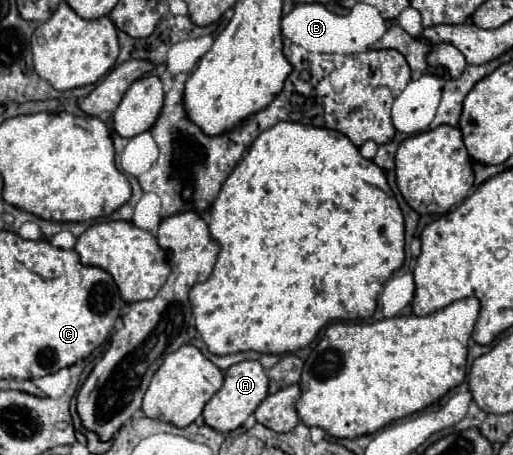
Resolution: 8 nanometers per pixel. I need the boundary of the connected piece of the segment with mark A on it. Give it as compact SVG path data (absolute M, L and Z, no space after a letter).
M241 361L237 365L231 365L225 371L223 387L213 395L213 399L203 409L205 423L219 433L231 433L239 429L247 421L247 417L257 409L257 405L267 397L267 389L269 389L269 379L259 361Z

